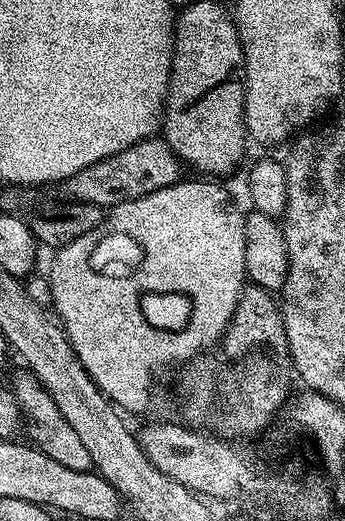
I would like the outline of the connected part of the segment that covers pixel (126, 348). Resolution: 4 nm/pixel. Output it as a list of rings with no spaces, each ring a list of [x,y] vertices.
[[[208,178],[181,179],[178,184],[171,184],[162,190],[154,190],[154,194],[142,194],[142,198],[134,198],[130,202],[122,202],[111,209],[106,216],[108,232],[121,232],[137,240],[144,252],[152,252],[156,260],[162,260],[158,292],[177,292],[188,296],[192,304],[189,324],[181,332],[163,332],[148,325],[136,330],[106,330],[106,314],[110,312],[86,312],[86,296],[70,296],[86,292],[86,264],[90,264],[90,254],[94,244],[101,237],[99,231],[86,234],[65,248],[55,249],[52,269],[46,272],[48,289],[52,292],[51,307],[56,308],[55,315],[68,335],[74,354],[82,362],[82,366],[90,374],[104,395],[125,413],[133,412],[136,416],[144,416],[160,400],[160,384],[168,380],[168,368],[176,368],[179,364],[187,365],[197,359],[207,348],[221,343],[227,324],[234,314],[239,296],[246,285],[246,232],[244,230],[245,213],[236,209],[234,201],[228,197],[223,183],[213,182]]]

